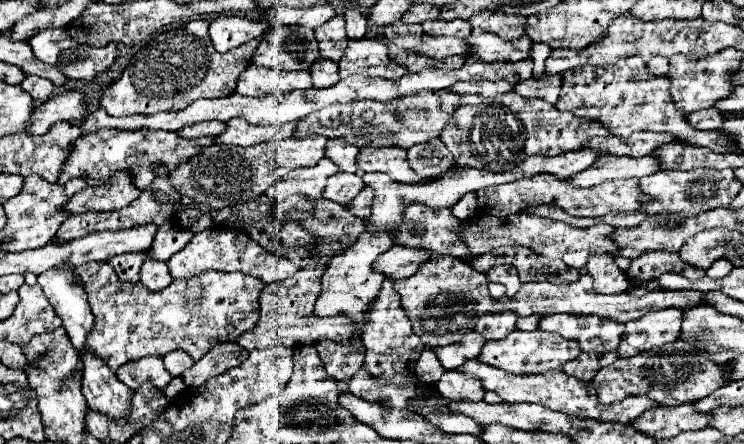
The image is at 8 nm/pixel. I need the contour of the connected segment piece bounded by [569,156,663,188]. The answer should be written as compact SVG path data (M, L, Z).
M601 156L591 168L579 172L579 176L569 178L571 184L589 188L603 184L605 180L617 180L617 178L643 178L657 170L661 170L663 164L655 156L645 158L631 158L631 156Z

